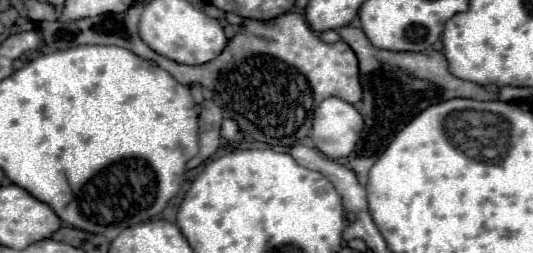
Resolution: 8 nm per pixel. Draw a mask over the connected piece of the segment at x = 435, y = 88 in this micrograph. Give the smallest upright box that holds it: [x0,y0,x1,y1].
[339,27,497,185]

